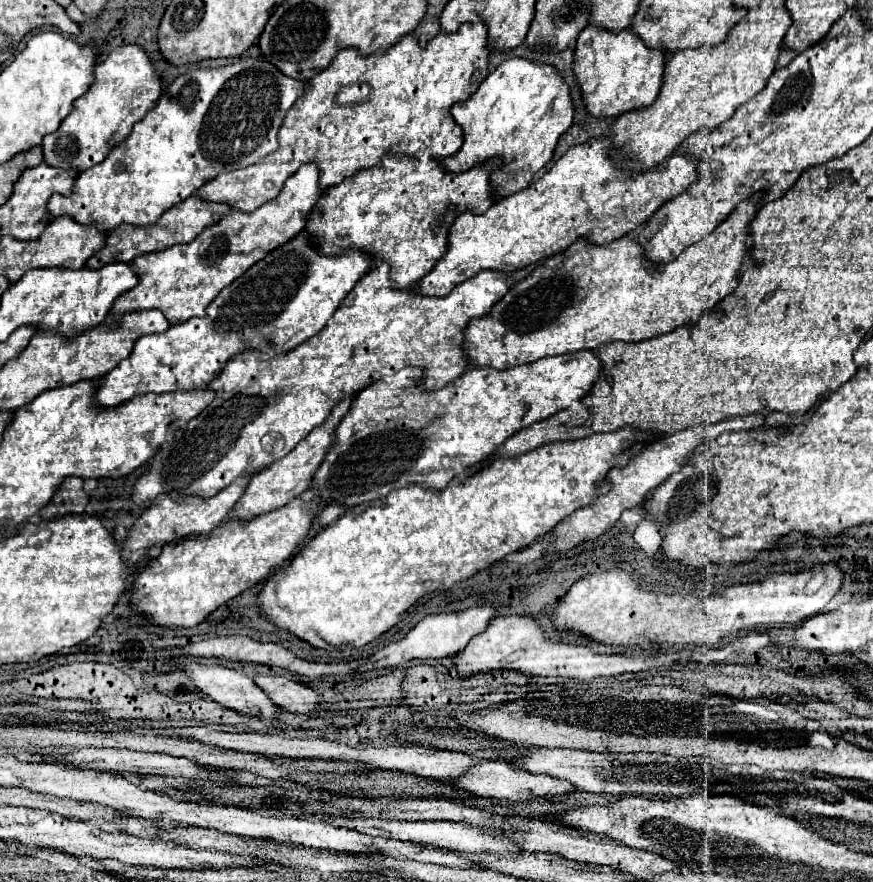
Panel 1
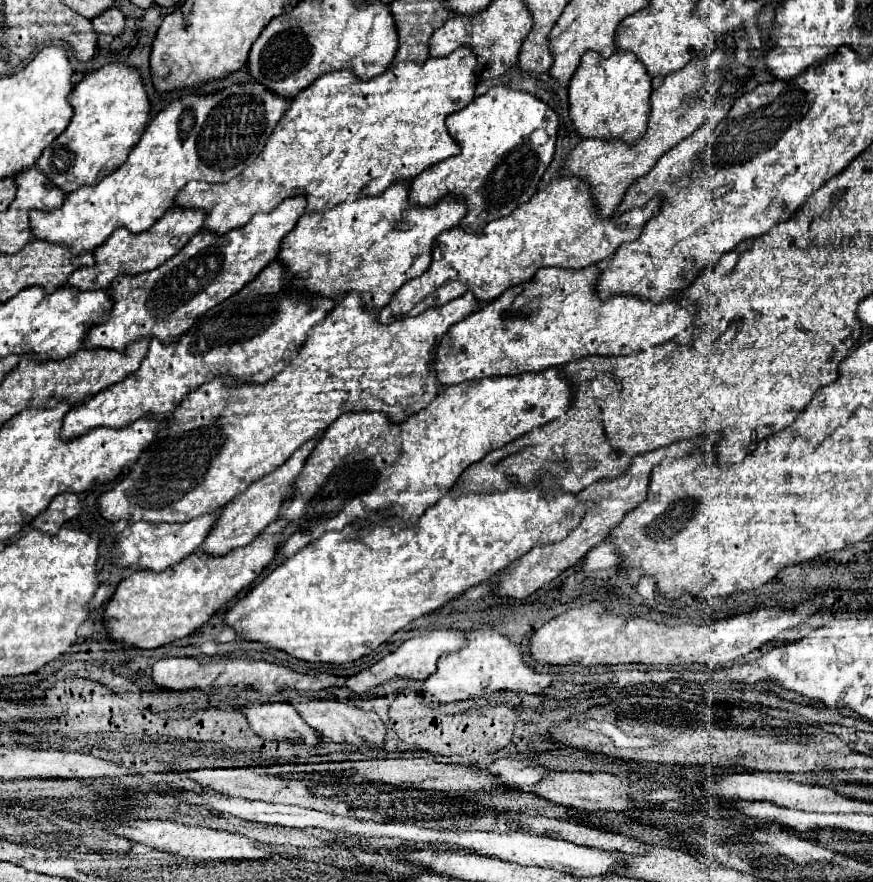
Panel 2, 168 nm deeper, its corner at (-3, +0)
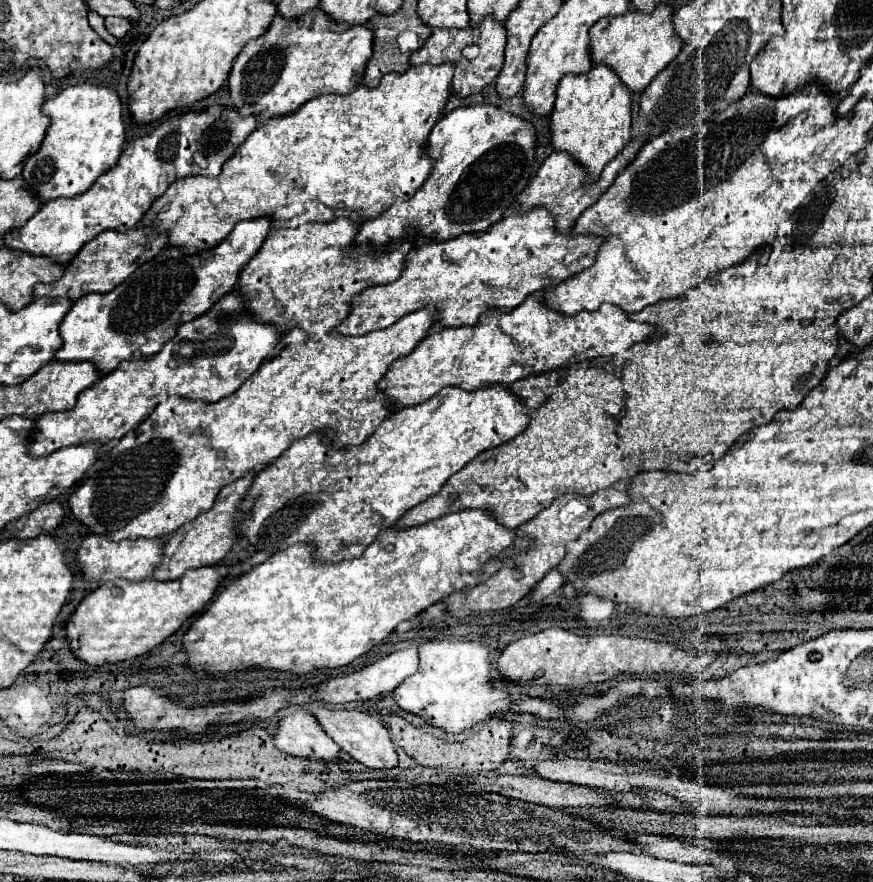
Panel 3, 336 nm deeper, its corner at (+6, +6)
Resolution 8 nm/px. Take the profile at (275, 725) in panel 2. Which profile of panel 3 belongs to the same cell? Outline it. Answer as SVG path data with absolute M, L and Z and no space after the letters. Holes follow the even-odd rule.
M294 711L278 723L272 737L274 745L294 757L308 757L324 763L340 761L340 747L308 711Z

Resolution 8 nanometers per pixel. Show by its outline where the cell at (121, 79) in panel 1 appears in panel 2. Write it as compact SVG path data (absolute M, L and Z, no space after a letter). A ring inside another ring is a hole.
M107 63L79 81L69 95L73 117L67 129L41 153L37 167L65 193L81 185L95 185L103 175L119 167L143 135L149 119L149 99L135 67Z

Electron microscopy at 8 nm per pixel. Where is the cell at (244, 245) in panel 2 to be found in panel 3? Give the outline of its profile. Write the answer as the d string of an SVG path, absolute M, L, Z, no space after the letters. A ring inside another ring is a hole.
M250 219L234 227L234 231L216 247L194 257L184 257L182 249L166 247L154 259L140 265L130 279L104 295L86 295L74 303L62 321L62 347L54 359L62 363L92 363L102 375L114 371L120 361L130 361L136 351L144 357L156 355L168 343L176 329L204 315L220 297L236 287L240 269L256 255L270 231L270 219Z

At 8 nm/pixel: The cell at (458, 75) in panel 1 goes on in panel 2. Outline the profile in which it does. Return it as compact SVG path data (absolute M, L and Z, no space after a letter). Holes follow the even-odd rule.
M459 47L447 57L429 57L423 65L413 61L401 61L391 65L385 73L373 79L359 79L353 69L331 71L315 79L305 87L289 105L279 125L271 133L265 149L257 159L241 173L239 181L229 183L195 183L191 181L177 193L177 207L197 207L207 211L207 223L203 229L219 235L243 227L255 213L273 211L285 197L305 195L307 213L327 211L341 201L365 195L383 193L393 181L413 179L423 169L457 155L459 143L449 137L445 117L463 109L473 101L477 89L477 57L471 47Z

